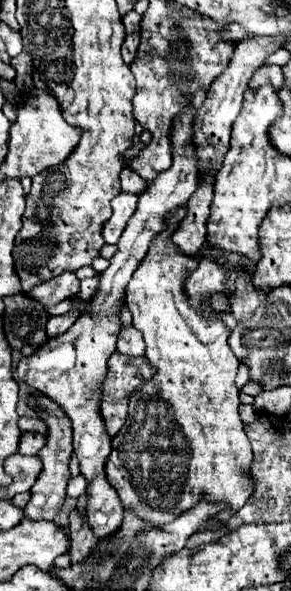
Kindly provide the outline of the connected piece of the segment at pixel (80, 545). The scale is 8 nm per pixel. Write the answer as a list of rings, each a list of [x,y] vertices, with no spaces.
[[[76,508],[70,512],[70,556],[72,562],[82,560],[82,556],[86,556],[86,552],[90,552],[90,548],[98,542],[98,538],[94,536],[88,518],[82,516]]]

